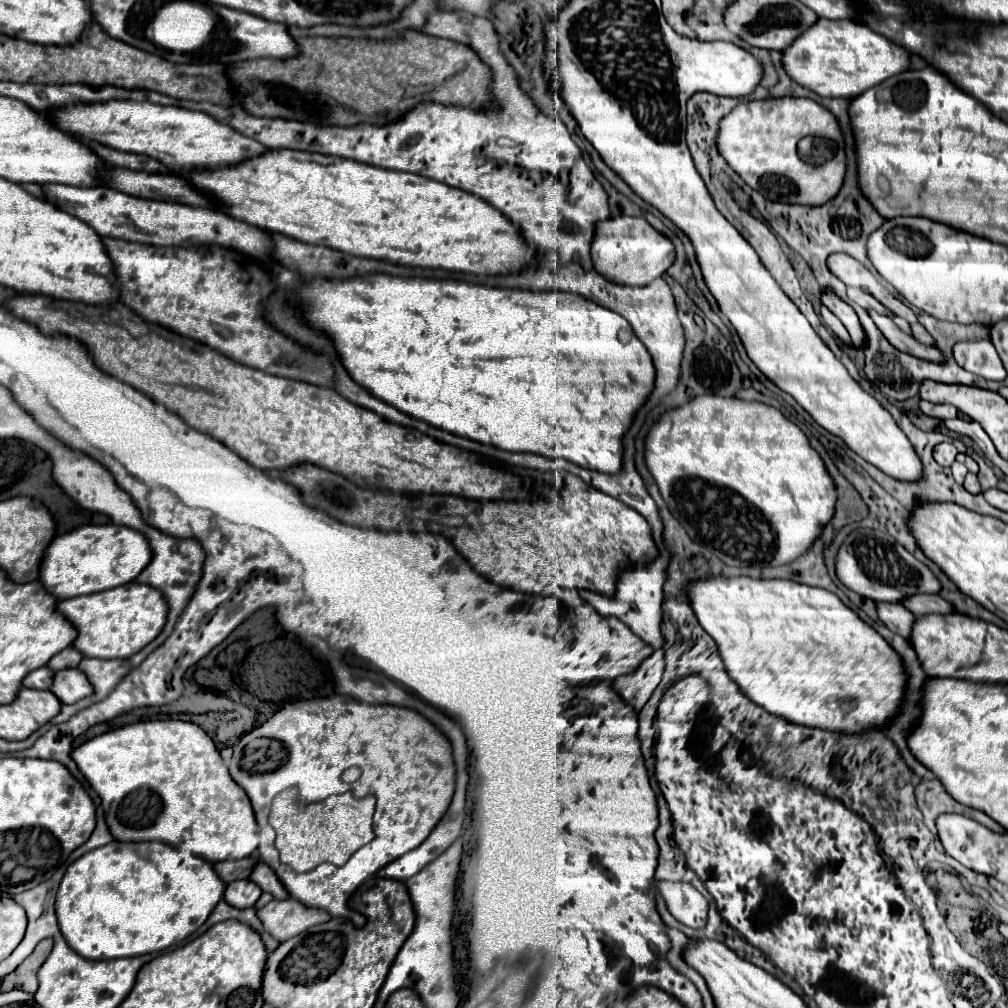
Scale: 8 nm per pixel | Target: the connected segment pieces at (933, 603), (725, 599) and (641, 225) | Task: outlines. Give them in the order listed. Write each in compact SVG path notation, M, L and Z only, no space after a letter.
M912 595L906 597L904 601L900 601L900 605L904 605L908 611L912 611L914 615L928 615L928 613L950 613L954 611L954 607L950 603L946 603L940 595Z
M710 575L704 579L696 579L686 583L684 587L690 607L698 619L698 623L704 627L704 631L716 641L720 657L726 665L728 675L740 685L740 689L760 707L764 707L768 713L786 717L792 723L800 725L810 725L810 727L820 727L820 729L832 729L832 731L844 731L844 733L858 733L866 731L870 727L882 727L890 717L896 715L902 695L904 695L904 685L906 685L906 671L902 667L902 661L898 653L870 627L866 625L852 609L848 609L834 593L818 587L810 587L804 583L788 581L788 579L754 579L754 577L724 577L724 575Z
M614 217L598 221L594 237L590 243L590 255L594 269L612 283L618 285L636 285L644 287L674 263L672 243L660 235L652 225L642 217Z

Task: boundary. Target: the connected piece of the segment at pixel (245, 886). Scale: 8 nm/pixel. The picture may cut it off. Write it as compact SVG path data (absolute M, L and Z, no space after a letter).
M244 879L244 881L234 881L232 885L226 887L224 891L224 899L228 905L236 907L236 909L248 909L248 907L254 907L256 901L260 899L262 895L262 889L250 881L250 879Z

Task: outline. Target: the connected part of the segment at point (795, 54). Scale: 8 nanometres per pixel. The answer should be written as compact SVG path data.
M818 19L788 49L782 49L784 71L820 97L852 99L884 79L908 69L910 53L850 19Z

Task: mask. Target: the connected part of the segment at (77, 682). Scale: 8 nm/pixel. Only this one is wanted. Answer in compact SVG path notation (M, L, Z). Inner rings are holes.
M64 669L64 671L54 673L54 683L52 683L50 691L56 693L60 703L70 705L70 703L76 703L76 701L88 697L92 693L92 687L82 671Z

